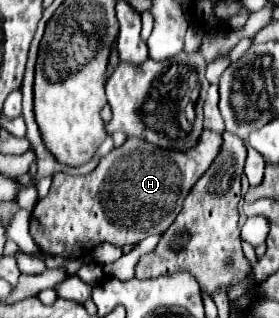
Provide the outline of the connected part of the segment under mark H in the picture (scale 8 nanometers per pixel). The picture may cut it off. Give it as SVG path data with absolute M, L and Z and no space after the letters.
M204 131L198 145L188 153L170 153L160 147L154 147L138 137L128 137L122 147L112 149L106 157L100 159L98 167L88 175L68 175L56 173L50 193L40 199L32 211L30 233L46 255L60 255L64 259L80 259L98 243L112 243L112 245L132 245L136 241L146 239L148 235L162 235L176 215L182 209L182 203L194 183L208 171L216 155L222 147L222 133Z

